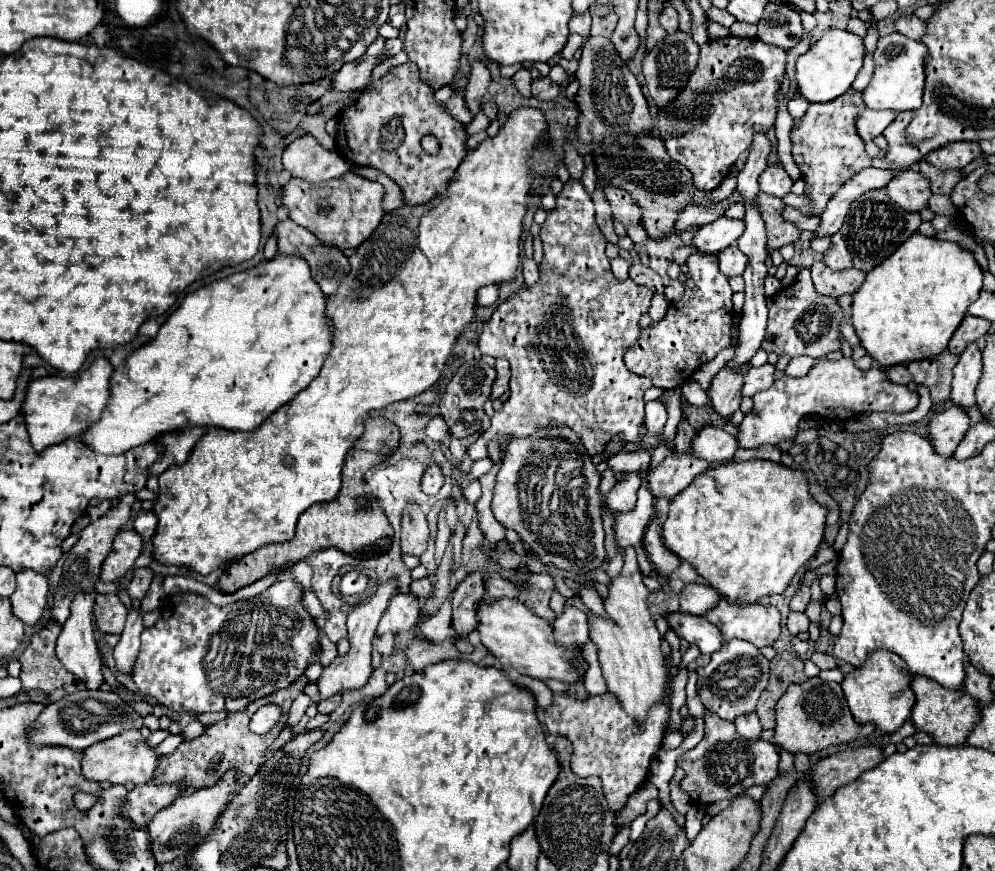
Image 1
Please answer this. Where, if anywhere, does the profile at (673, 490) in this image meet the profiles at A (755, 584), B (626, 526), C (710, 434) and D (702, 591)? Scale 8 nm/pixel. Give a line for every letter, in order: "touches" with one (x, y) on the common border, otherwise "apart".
A: touches (690, 483)
B: touches (650, 490)
C: touches (698, 458)
D: apart

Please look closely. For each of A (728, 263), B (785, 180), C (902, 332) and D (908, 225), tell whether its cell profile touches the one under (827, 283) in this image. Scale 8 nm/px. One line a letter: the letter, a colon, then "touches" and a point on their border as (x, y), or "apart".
A: apart
B: apart
C: touches (861, 285)
D: touches (842, 269)

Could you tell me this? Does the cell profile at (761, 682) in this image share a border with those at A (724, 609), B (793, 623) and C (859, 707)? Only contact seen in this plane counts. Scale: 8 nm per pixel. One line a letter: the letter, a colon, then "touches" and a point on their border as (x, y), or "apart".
A: touches (744, 640)
B: apart
C: apart

